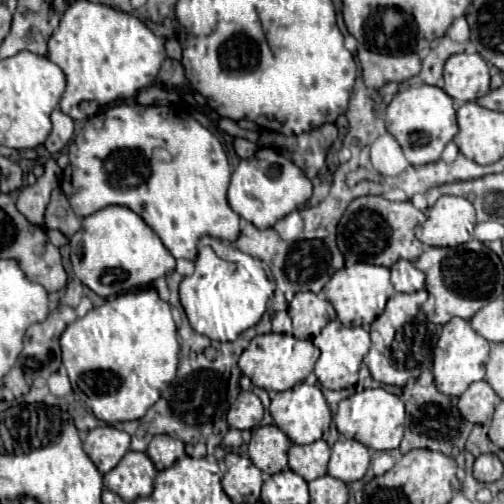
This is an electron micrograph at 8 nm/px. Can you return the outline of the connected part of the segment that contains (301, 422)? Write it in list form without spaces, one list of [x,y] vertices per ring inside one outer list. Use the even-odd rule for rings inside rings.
[[[306,382],[296,384],[290,390],[278,392],[270,404],[270,414],[274,418],[274,424],[280,426],[280,430],[284,430],[284,434],[294,444],[308,444],[308,442],[320,440],[324,430],[328,430],[330,420],[332,420],[332,412],[322,396],[322,390],[318,386],[310,386]]]

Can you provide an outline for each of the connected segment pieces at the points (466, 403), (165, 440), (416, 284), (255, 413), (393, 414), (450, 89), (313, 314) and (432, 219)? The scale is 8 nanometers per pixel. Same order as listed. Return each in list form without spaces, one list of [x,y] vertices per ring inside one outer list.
[[[480,380],[470,384],[468,390],[458,398],[458,410],[468,422],[486,426],[492,420],[496,402],[498,396],[490,388],[490,384],[486,380]]]
[[[166,434],[154,436],[150,440],[150,444],[148,444],[146,454],[152,460],[152,464],[156,466],[156,470],[170,468],[176,460],[180,460],[180,458],[186,456],[184,442],[182,440],[176,440],[176,438],[170,438]]]
[[[398,260],[390,268],[390,282],[394,286],[394,294],[414,294],[425,289],[426,276],[412,262]]]
[[[240,392],[236,402],[228,410],[228,424],[238,430],[252,430],[260,426],[264,408],[254,392]]]
[[[368,388],[362,390],[346,400],[342,400],[338,404],[338,412],[334,416],[334,422],[338,426],[338,432],[346,438],[354,438],[358,442],[362,442],[364,446],[372,448],[372,450],[394,450],[400,446],[402,434],[404,434],[404,402],[386,392],[384,388]]]
[[[454,54],[444,66],[444,92],[460,102],[472,102],[490,92],[488,64],[480,54]]]
[[[300,292],[292,298],[288,314],[294,324],[296,338],[314,338],[320,330],[336,320],[332,304],[314,292]]]
[[[442,196],[430,210],[424,224],[416,228],[416,238],[428,246],[458,246],[472,238],[472,226],[476,224],[476,212],[472,202],[458,196]]]

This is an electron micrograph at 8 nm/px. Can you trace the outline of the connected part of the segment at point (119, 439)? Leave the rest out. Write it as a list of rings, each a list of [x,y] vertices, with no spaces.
[[[114,426],[94,428],[88,432],[84,440],[84,452],[96,464],[100,474],[110,472],[122,460],[128,448],[130,448],[130,436],[122,430],[116,430]]]

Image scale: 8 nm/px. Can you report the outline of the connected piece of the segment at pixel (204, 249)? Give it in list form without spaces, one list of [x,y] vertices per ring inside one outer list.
[[[202,236],[198,242],[196,274],[186,276],[180,284],[180,300],[190,320],[190,326],[216,342],[232,342],[240,332],[258,324],[266,312],[268,300],[274,294],[274,282],[268,280],[264,262],[232,248],[212,236]]]

